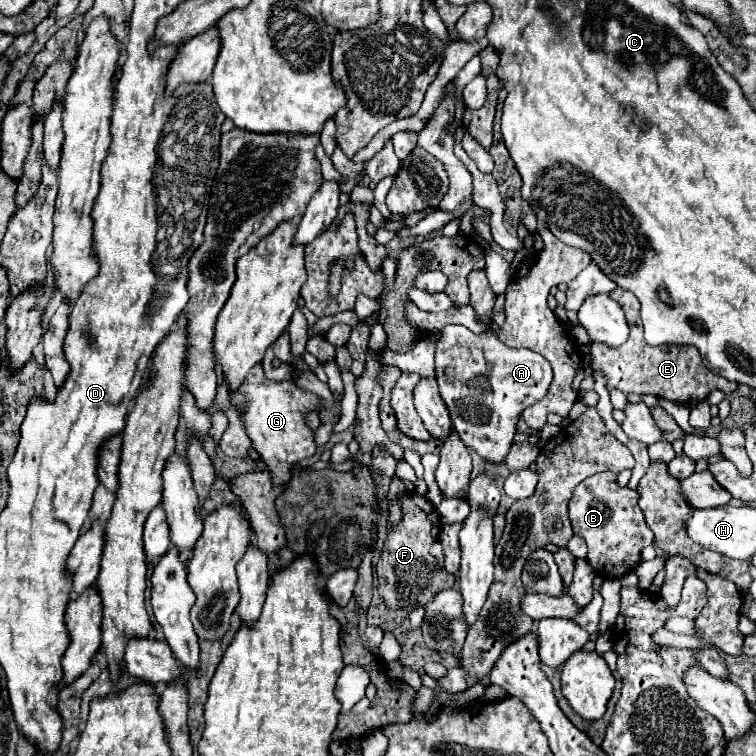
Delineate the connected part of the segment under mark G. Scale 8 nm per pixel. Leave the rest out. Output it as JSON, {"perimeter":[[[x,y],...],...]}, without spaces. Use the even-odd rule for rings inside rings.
{"perimeter":[[[256,365],[250,375],[244,379],[238,391],[232,393],[230,403],[236,407],[238,403],[246,403],[246,411],[242,413],[246,433],[252,441],[252,447],[260,453],[262,461],[266,463],[272,485],[274,487],[286,487],[290,481],[290,471],[292,467],[316,453],[316,443],[314,443],[314,433],[308,429],[304,415],[306,411],[314,409],[318,405],[320,397],[312,395],[308,391],[298,389],[292,381],[268,381],[264,377],[262,365]]]}

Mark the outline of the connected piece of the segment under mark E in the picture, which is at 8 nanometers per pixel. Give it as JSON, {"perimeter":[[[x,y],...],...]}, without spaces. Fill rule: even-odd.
{"perimeter":[[[620,287],[612,293],[612,299],[618,301],[626,309],[626,313],[632,311],[632,319],[628,313],[630,337],[624,345],[612,349],[610,345],[604,345],[604,343],[592,343],[592,367],[606,373],[608,389],[616,387],[626,395],[628,393],[636,393],[636,395],[650,393],[650,395],[656,395],[662,399],[672,399],[672,401],[680,401],[686,405],[696,405],[698,401],[704,401],[708,397],[708,393],[714,389],[722,389],[726,395],[730,395],[738,387],[738,383],[726,381],[724,377],[706,369],[698,349],[692,345],[686,345],[686,347],[684,345],[662,345],[662,347],[648,345],[644,341],[644,333],[642,333],[638,299]],[[636,311],[638,311],[638,319],[636,319]]]}

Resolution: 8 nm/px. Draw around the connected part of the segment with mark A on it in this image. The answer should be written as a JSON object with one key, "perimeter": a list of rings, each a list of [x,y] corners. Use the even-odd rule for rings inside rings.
{"perimeter":[[[446,325],[436,343],[436,381],[460,439],[482,459],[504,463],[522,411],[548,393],[552,367],[534,351],[508,349],[494,331],[480,335],[462,325]]]}

